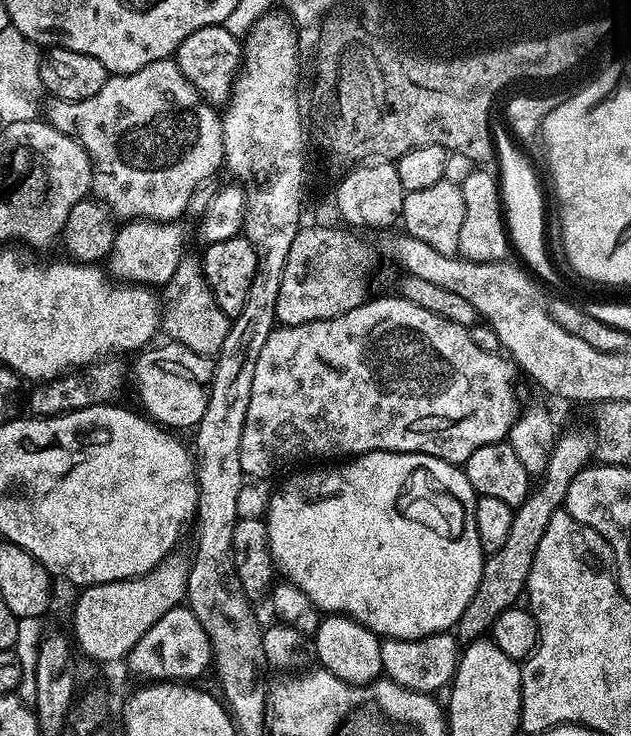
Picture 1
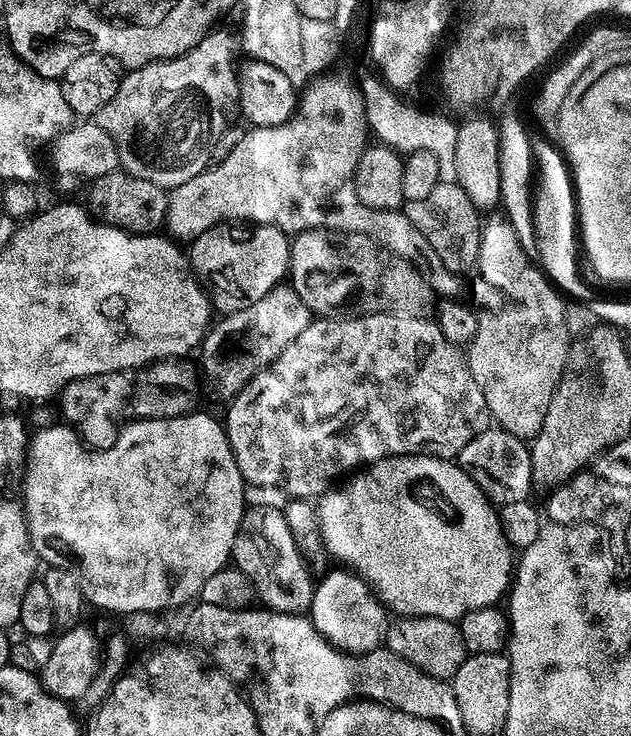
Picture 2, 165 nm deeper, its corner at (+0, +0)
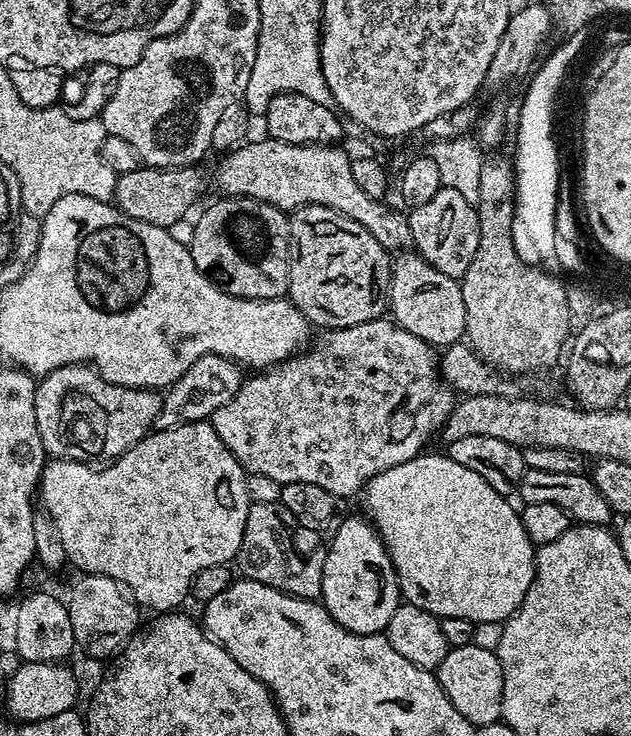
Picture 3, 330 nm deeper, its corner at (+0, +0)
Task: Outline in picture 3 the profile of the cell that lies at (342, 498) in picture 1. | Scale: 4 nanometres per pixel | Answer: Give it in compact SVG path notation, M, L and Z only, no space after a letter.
M421 454L412 460L402 462L390 470L378 474L364 485L362 497L364 496L364 508L368 511L366 513L367 519L384 540L384 545L396 571L396 580L400 584L401 597L407 603L422 606L422 610L433 612L435 616L441 618L466 618L476 626L496 623L499 625L520 609L522 598L526 598L526 590L530 590L530 582L534 582L536 548L530 542L530 538L522 526L519 511L515 507L512 509L511 503L513 501L509 497L498 494L498 490L494 490L494 486L490 486L490 482L486 482L480 475L474 474L474 470L466 470L466 466L458 466L458 462L454 462L447 454L428 455Z

